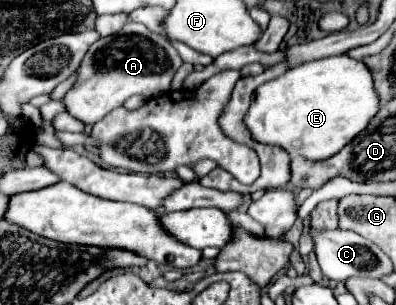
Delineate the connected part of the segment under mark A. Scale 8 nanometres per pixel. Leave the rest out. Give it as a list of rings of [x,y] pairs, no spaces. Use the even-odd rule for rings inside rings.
[[[128,22],[120,30],[120,34],[100,38],[88,48],[76,72],[78,78],[66,92],[62,102],[70,116],[80,120],[84,126],[94,126],[134,94],[154,98],[168,92],[172,76],[180,68],[180,64],[182,60],[178,52],[166,38],[150,32],[144,24]]]

